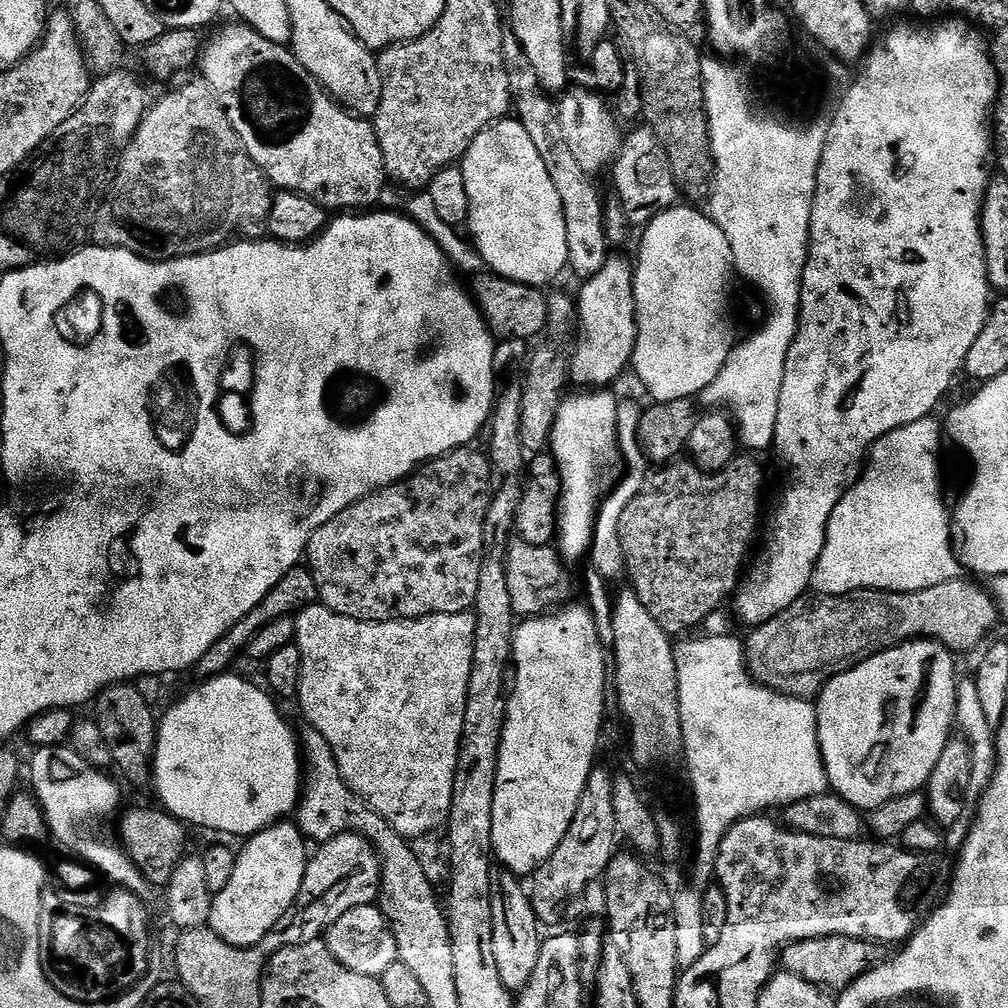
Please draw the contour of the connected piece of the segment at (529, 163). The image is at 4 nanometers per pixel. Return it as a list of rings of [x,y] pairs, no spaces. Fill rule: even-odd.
[[[515,118],[496,121],[470,146],[462,161],[466,178],[466,198],[470,198],[467,231],[472,231],[470,240],[495,275],[508,280],[517,280],[520,284],[548,286],[548,283],[568,268],[566,250],[566,218],[562,214],[562,202],[558,199],[558,190],[554,186],[550,173],[546,171],[546,162],[538,155],[530,134]]]

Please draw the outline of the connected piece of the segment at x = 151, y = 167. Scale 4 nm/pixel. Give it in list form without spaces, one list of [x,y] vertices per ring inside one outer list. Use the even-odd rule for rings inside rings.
[[[196,78],[193,84],[184,84],[173,92],[168,92],[160,101],[149,107],[147,114],[142,118],[138,130],[134,134],[128,147],[118,156],[116,177],[112,179],[112,187],[104,197],[100,209],[96,212],[96,218],[92,222],[90,240],[97,248],[121,248],[138,254],[144,260],[177,260],[183,256],[201,256],[204,252],[214,252],[225,244],[242,240],[261,239],[268,231],[268,219],[270,218],[270,206],[274,195],[274,185],[268,175],[261,170],[250,158],[250,154],[242,146],[234,126],[228,120],[224,107],[220,104],[220,98],[212,92],[212,87],[205,84],[203,79]]]

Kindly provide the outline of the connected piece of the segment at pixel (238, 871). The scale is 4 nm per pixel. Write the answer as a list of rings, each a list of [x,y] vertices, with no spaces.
[[[277,822],[263,828],[261,832],[256,832],[253,836],[247,837],[243,841],[244,849],[241,847],[236,853],[236,865],[234,874],[230,877],[230,882],[222,886],[222,890],[215,893],[212,898],[212,909],[207,927],[222,938],[230,946],[239,948],[249,948],[262,938],[266,938],[268,932],[274,932],[281,927],[284,915],[291,913],[296,907],[296,899],[302,890],[302,878],[306,874],[306,866],[310,859],[310,848],[306,843],[306,838],[300,833],[300,829],[292,822]]]

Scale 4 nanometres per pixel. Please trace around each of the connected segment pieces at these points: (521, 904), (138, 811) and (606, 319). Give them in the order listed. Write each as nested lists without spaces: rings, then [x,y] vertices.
[[[505,868],[493,869],[490,884],[491,936],[493,937],[494,962],[499,977],[511,992],[519,992],[528,984],[542,943],[541,925],[534,914],[533,904],[527,889],[517,875]]]
[[[159,806],[153,808],[132,808],[120,820],[120,840],[124,852],[136,864],[145,881],[153,884],[157,890],[168,887],[170,877],[174,875],[174,870],[183,862],[185,856],[189,855],[188,832],[189,825],[183,820],[176,819],[169,812],[164,811]]]
[[[609,255],[608,260],[589,280],[579,285],[578,332],[582,339],[572,355],[571,383],[584,390],[600,390],[612,386],[632,362],[636,349],[636,295],[634,264],[624,256]]]

